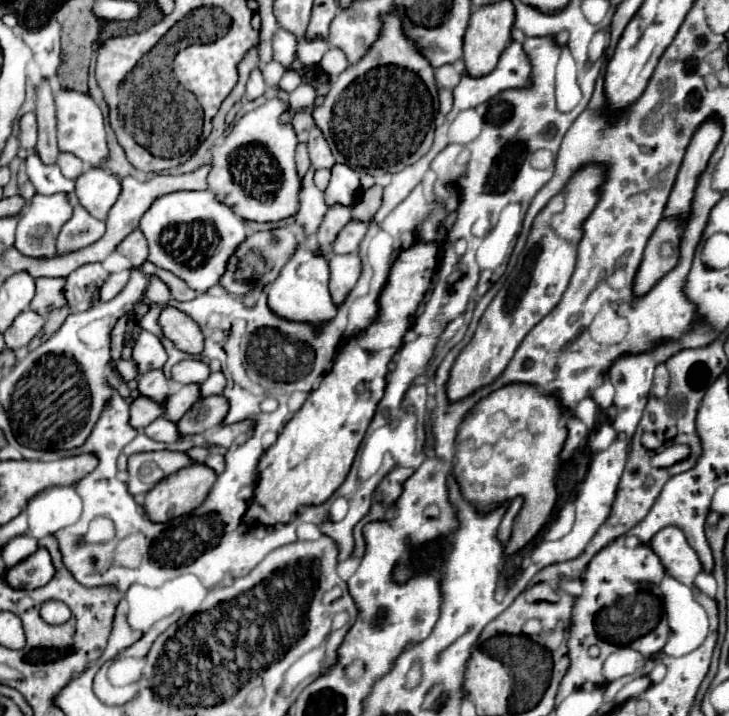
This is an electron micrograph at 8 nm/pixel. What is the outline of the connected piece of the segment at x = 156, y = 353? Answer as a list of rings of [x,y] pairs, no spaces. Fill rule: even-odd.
[[[141,331],[139,337],[135,339],[131,357],[133,357],[133,363],[137,365],[139,373],[145,373],[151,369],[161,369],[165,365],[167,353],[155,335]]]

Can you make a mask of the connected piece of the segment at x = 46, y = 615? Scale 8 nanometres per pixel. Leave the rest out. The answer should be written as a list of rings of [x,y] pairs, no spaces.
[[[47,601],[41,607],[41,617],[49,625],[61,625],[61,623],[65,623],[71,617],[71,611],[61,601]]]

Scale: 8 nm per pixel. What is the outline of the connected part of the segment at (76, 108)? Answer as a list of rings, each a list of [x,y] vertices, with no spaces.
[[[61,91],[55,97],[57,105],[57,141],[59,149],[63,153],[73,153],[79,157],[83,163],[91,167],[103,167],[105,161],[109,159],[109,147],[107,147],[107,135],[105,135],[105,121],[103,113],[93,103],[93,99],[85,93],[77,91]]]

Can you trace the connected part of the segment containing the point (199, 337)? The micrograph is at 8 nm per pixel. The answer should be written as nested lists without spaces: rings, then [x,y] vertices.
[[[167,305],[159,315],[159,327],[165,339],[169,339],[177,349],[189,355],[199,355],[203,351],[203,331],[199,323],[187,313],[173,305]]]

